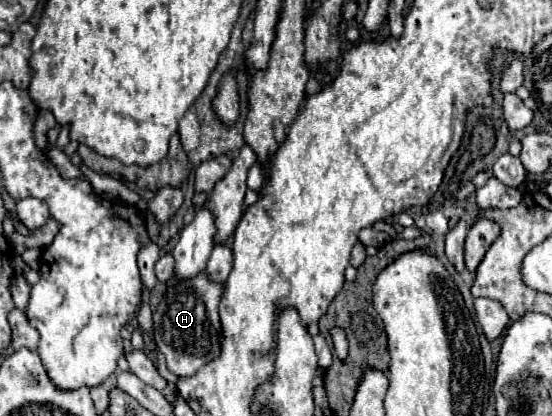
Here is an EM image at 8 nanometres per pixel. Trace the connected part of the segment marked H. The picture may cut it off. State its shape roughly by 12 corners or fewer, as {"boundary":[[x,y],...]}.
{"boundary":[[177,281],[153,313],[169,371],[193,377],[221,353],[225,283]]}

